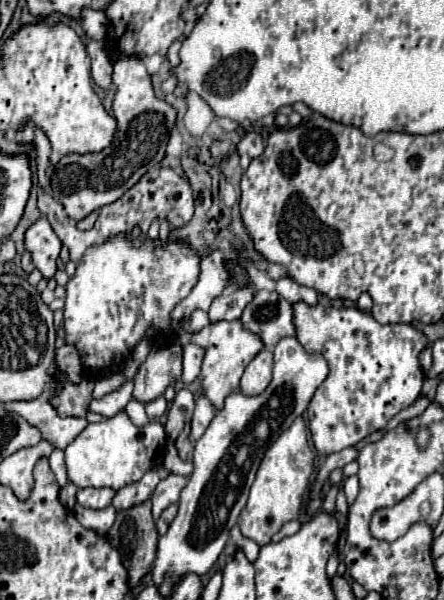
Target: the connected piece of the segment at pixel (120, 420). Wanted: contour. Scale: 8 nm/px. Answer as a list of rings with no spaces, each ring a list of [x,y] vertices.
[[[120,412],[114,418],[88,424],[82,434],[66,448],[68,480],[78,488],[92,486],[120,490],[138,482],[148,470],[155,467],[158,463],[156,458],[164,458],[165,449],[164,424],[151,421],[146,426],[134,426],[128,414]]]

